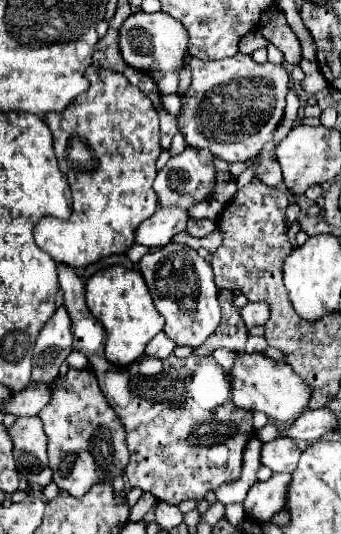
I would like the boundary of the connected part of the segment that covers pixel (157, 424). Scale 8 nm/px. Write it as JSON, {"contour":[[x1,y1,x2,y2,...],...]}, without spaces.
{"contour":[[57,264,59,272,59,288,65,298,65,308,73,320,73,348,83,352,95,370,101,392,119,414,121,424,127,432,127,448,131,452,129,464,125,468,129,484,141,488,143,492,151,492,157,500,167,504,181,504,185,500,203,500,207,490,217,490,223,484,235,482,241,476,243,450,245,444,253,438,253,412,237,408,231,400,231,386,227,372,211,358,203,358,191,354,181,360,177,356,169,356,165,360,141,356,129,366,115,366,99,352,103,348,103,326,89,314,85,304,85,282,77,276,77,270,65,264]]}

